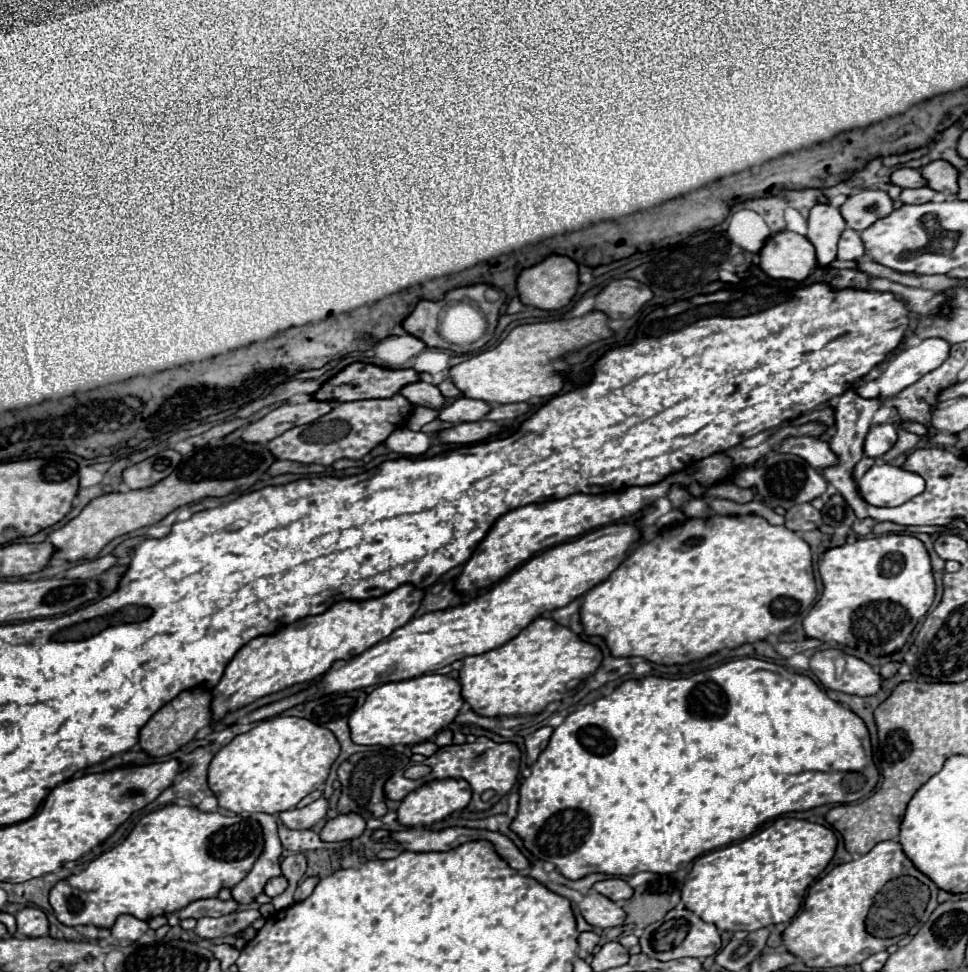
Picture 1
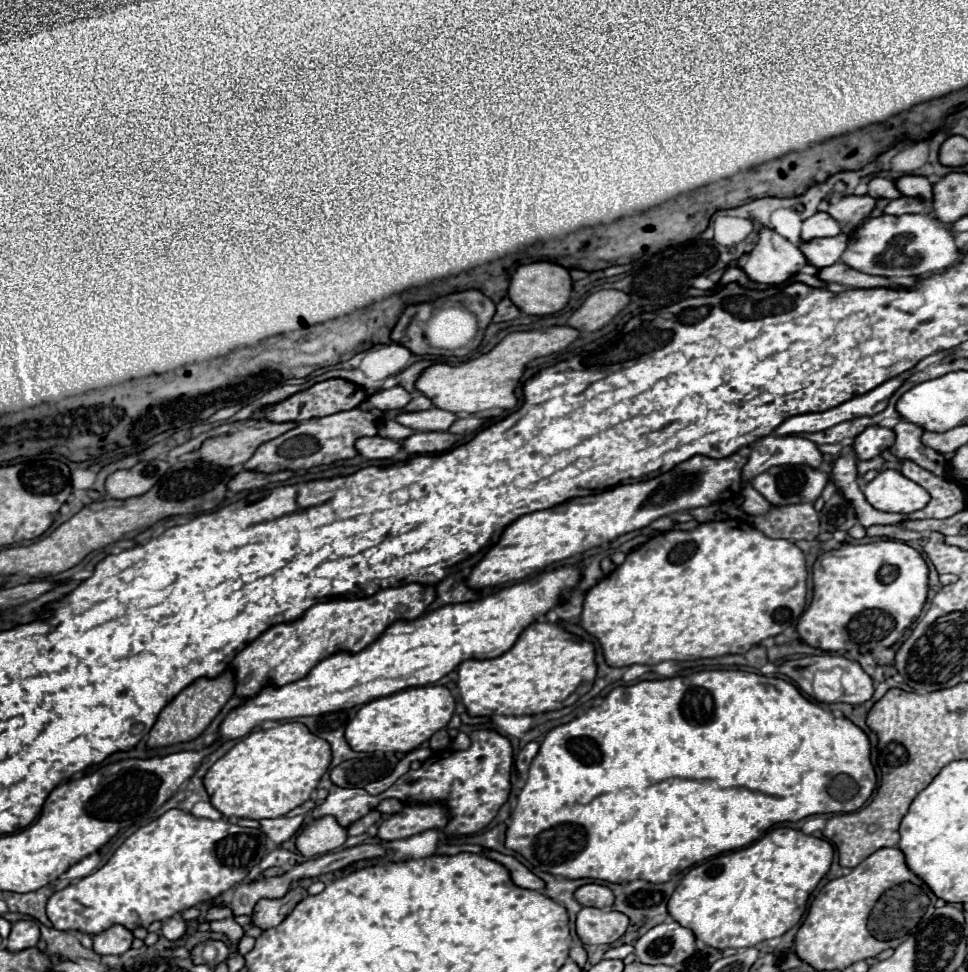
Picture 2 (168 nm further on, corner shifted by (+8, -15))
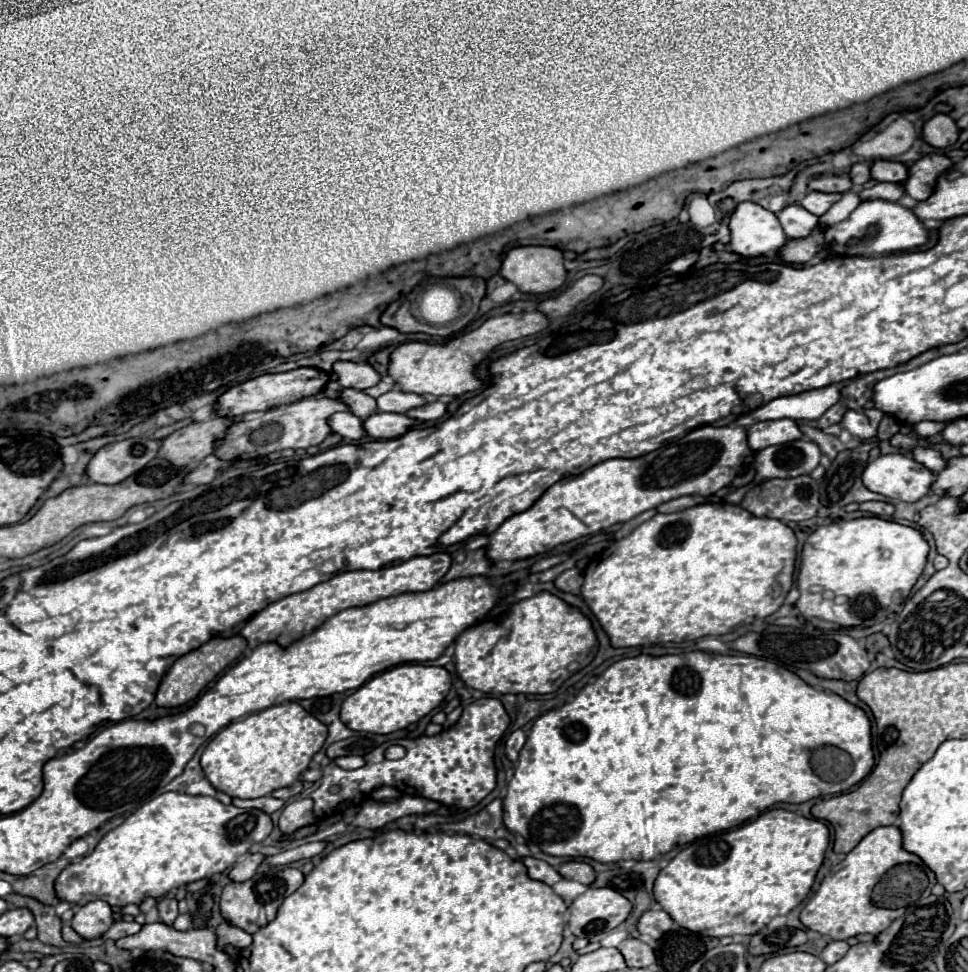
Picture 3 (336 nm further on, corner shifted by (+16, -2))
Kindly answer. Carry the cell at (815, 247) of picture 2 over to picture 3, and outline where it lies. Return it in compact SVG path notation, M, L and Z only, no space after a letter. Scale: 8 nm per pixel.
M798 203L786 205L778 213L778 219L782 223L782 229L784 229L786 237L790 237L790 239L810 235L812 229L818 225L818 217L812 215L810 211L804 211L804 207L800 207Z

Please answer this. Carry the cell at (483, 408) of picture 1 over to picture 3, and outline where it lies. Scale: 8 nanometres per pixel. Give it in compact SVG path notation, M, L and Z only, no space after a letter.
M392 389L392 391L388 391L376 399L378 411L386 411L386 413L406 413L408 409L420 407L424 403L426 401L420 395L404 393L400 389Z

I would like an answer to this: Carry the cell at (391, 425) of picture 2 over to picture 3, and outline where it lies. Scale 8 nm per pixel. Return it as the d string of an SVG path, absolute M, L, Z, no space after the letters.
M342 389L340 397L338 397L342 403L348 403L348 409L360 417L360 419L366 419L368 415L376 413L376 401L372 397L368 397L366 393L362 391L356 391L356 389Z

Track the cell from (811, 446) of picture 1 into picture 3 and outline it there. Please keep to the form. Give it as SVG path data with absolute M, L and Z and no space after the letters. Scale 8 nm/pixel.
M776 419L776 421L760 421L748 429L748 443L752 451L760 451L770 445L782 445L794 439L800 439L802 433L792 419Z

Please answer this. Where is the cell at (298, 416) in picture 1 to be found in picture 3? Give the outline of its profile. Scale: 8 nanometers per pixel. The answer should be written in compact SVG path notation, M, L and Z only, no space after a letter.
M212 417L202 423L190 423L162 439L158 457L168 459L174 467L190 467L212 455L212 443L224 437L232 419Z

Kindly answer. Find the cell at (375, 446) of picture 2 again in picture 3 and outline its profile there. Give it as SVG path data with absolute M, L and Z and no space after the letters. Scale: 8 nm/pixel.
M340 411L336 415L328 417L328 425L332 431L336 431L338 435L342 435L344 439L360 439L364 437L364 429L362 429L362 419L358 419L356 415L348 413L348 411Z

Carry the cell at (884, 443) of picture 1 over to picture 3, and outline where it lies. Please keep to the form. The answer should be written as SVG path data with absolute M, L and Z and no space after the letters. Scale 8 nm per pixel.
M850 409L844 413L840 425L860 439L870 439L876 435L876 429L882 417L884 413L880 413L878 409L860 409L860 411Z

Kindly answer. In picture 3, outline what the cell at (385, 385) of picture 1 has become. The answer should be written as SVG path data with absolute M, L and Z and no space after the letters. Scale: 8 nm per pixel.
M300 367L300 369L286 371L286 373L266 373L266 375L248 379L240 385L230 387L228 391L224 391L218 397L214 409L220 417L240 417L250 411L268 411L272 407L288 405L288 403L294 403L302 397L310 397L310 395L320 393L322 387L326 385L326 381L328 381L328 375L318 369L312 369L312 367Z

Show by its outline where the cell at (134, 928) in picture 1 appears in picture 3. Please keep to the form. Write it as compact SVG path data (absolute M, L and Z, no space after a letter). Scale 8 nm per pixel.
M98 899L98 901L90 901L82 907L78 907L78 911L74 913L74 919L72 919L70 925L84 939L96 939L102 933L106 933L112 923L114 921L112 921L110 905Z

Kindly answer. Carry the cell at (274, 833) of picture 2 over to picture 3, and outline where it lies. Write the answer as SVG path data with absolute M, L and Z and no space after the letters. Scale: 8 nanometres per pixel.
M266 795L266 797L256 797L256 799L236 799L236 797L234 797L234 799L232 799L232 805L236 805L236 807L246 807L246 809L256 807L256 809L262 809L262 811L266 811L268 815L272 815L274 811L282 809L286 803L280 801L280 799L276 799L276 797Z

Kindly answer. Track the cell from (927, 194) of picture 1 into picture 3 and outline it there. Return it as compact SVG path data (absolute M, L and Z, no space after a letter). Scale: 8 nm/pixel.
M876 183L872 189L862 189L860 199L886 199L886 201L898 201L904 195L904 187L900 183Z

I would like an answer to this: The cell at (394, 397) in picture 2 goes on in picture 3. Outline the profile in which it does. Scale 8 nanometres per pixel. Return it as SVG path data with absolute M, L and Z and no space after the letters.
M336 361L332 373L342 387L352 389L366 389L380 381L380 375L366 361Z

